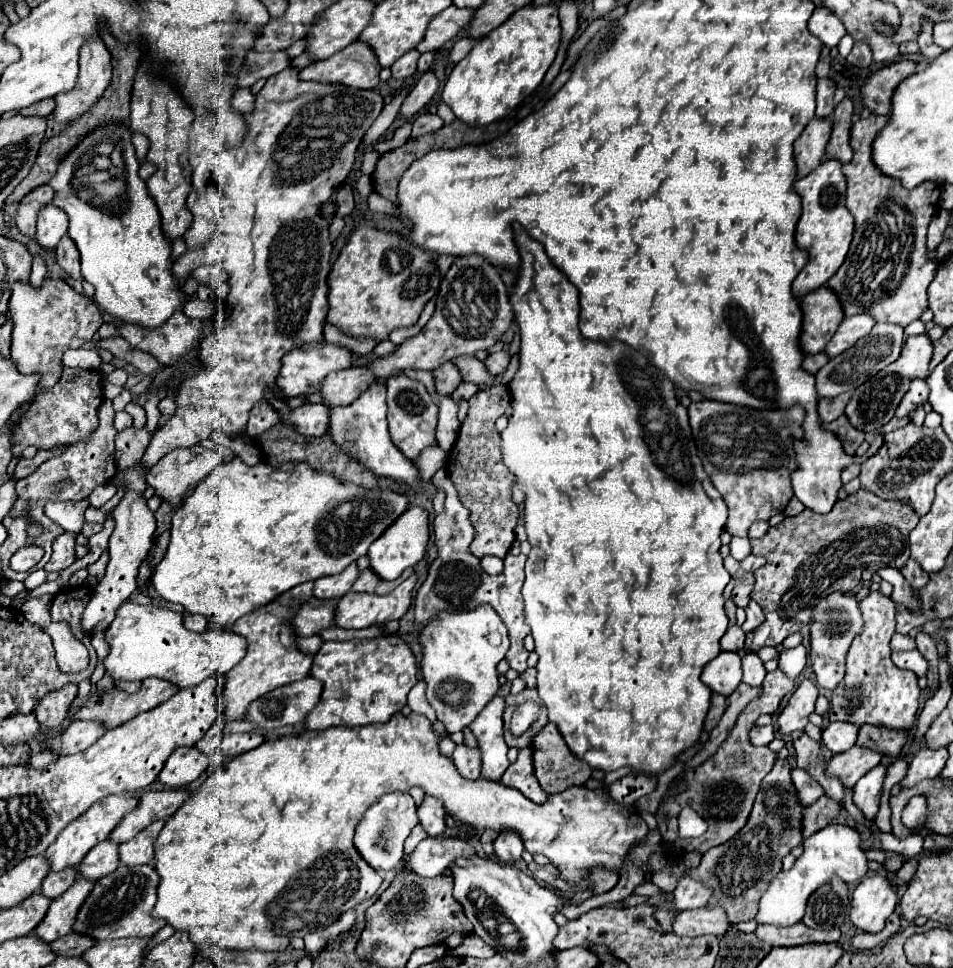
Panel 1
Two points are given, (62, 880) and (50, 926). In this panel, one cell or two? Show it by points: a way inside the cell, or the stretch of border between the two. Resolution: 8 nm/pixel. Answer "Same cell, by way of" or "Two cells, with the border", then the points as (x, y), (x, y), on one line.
Two cells, with the border (54, 900), (63, 895), (69, 887), (72, 887), (75, 881), (77, 881), (78, 876)

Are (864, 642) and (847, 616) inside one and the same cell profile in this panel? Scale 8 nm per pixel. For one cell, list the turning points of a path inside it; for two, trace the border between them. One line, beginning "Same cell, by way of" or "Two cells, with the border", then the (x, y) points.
Two cells, with the border (829, 693), (833, 692), (845, 678), (847, 651), (853, 639), (862, 631), (862, 615), (859, 609), (859, 602)

